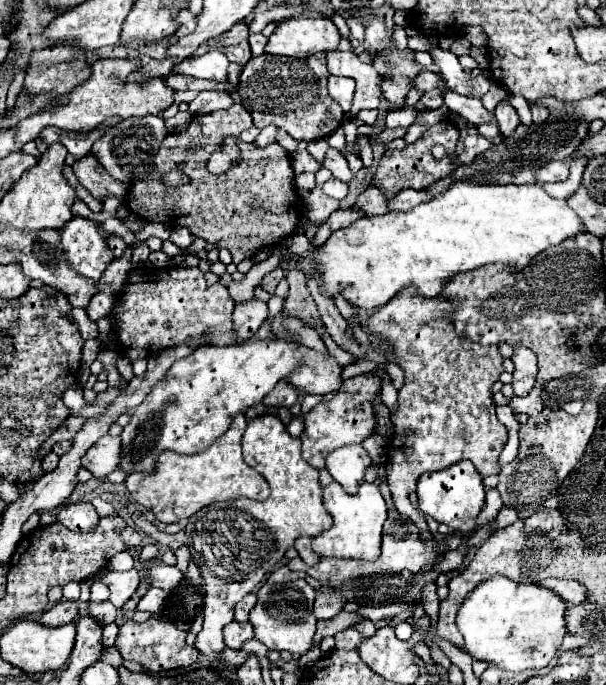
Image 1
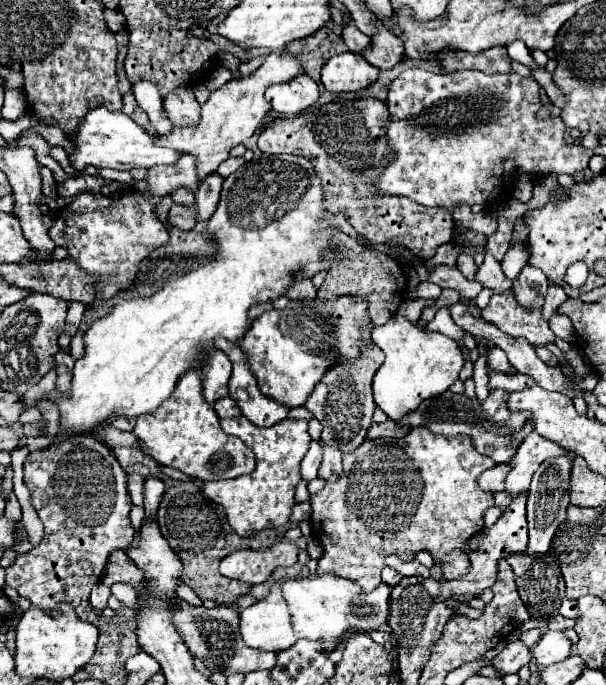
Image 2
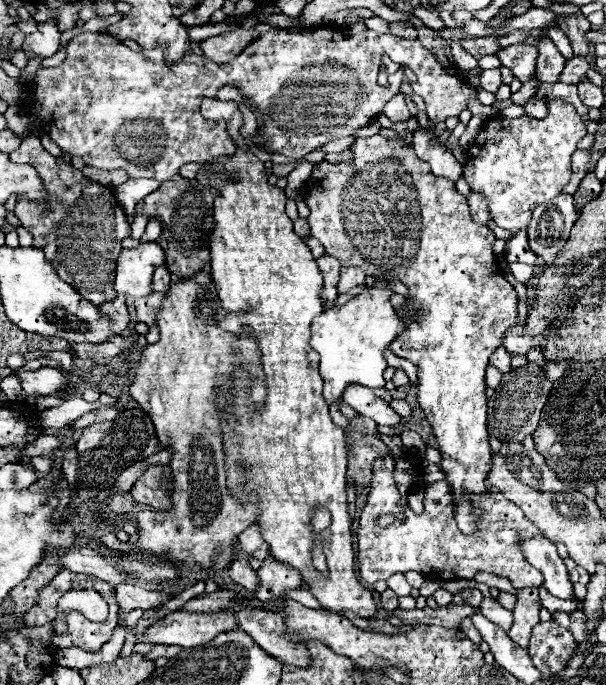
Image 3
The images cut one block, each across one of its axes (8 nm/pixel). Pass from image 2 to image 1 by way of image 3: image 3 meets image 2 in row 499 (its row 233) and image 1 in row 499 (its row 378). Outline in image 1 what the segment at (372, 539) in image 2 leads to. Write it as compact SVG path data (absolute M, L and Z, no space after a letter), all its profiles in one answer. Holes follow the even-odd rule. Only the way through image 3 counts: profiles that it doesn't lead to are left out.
M458 462L440 472L426 472L418 480L418 510L422 514L432 516L436 522L448 524L450 528L458 528L462 534L468 534L476 528L476 516L484 506L484 486L482 476L474 468L472 462Z

